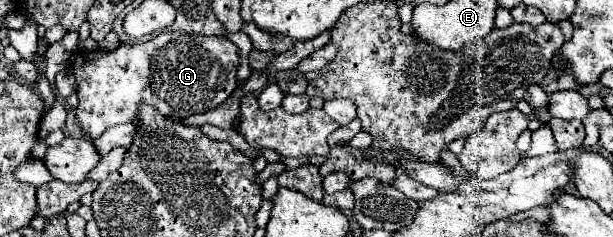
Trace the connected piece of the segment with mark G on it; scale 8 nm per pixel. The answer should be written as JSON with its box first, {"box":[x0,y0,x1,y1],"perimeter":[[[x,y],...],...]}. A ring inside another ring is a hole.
{"box":[69,31,240,139],"perimeter":[[[164,31],[146,43],[120,45],[114,51],[79,51],[69,67],[76,77],[80,99],[74,123],[86,137],[96,139],[108,127],[132,123],[136,107],[142,103],[156,105],[166,117],[188,117],[216,109],[236,89],[240,57],[238,47],[226,37],[210,39]]]}

